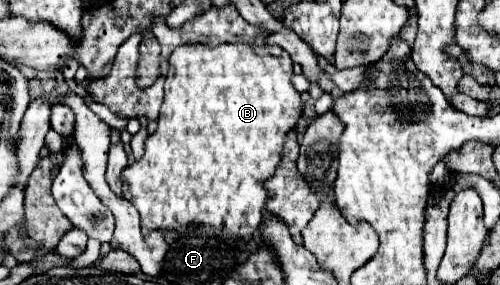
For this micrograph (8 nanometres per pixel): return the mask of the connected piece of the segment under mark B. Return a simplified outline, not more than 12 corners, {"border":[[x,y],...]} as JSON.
{"border":[[280,46],[170,56],[122,172],[148,230],[250,242],[302,116]]}

